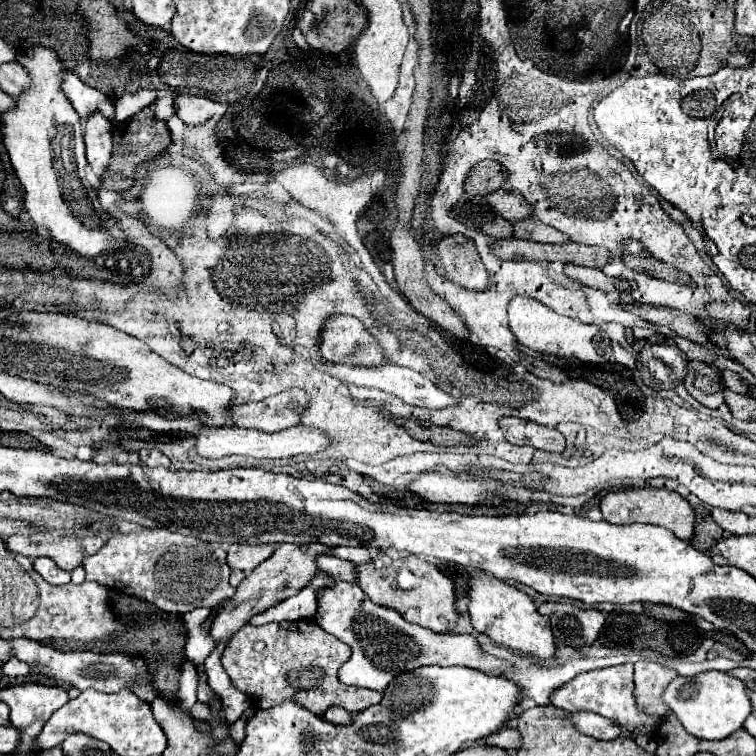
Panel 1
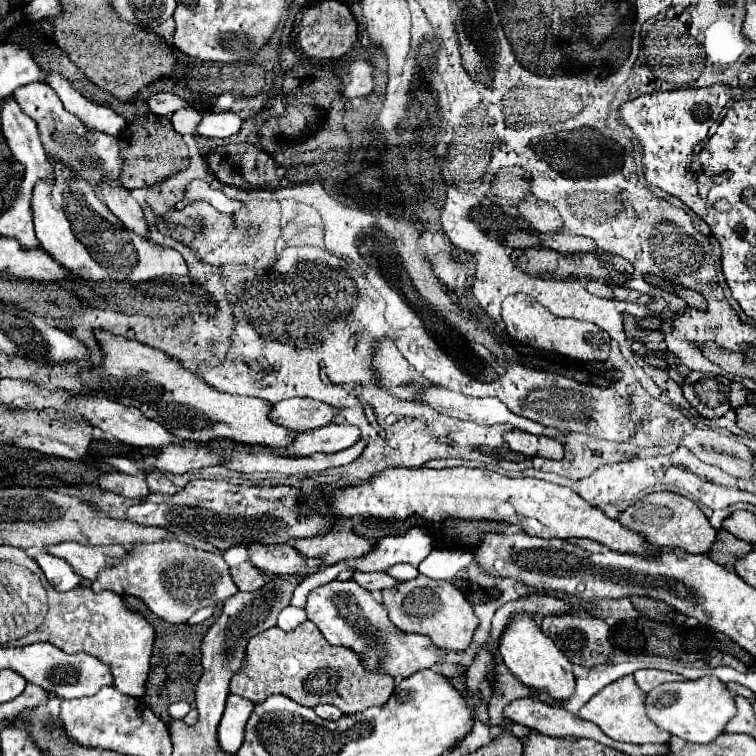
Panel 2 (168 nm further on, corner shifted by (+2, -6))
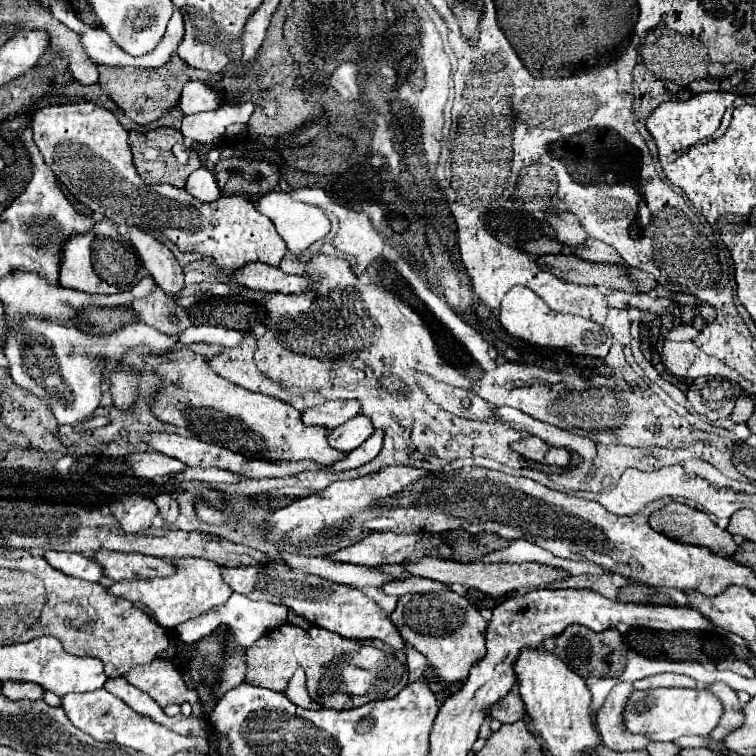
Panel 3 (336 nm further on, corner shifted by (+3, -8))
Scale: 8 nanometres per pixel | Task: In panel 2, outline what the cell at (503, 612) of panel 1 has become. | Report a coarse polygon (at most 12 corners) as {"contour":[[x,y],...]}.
{"contour":[[527,615],[501,637],[509,671],[553,703],[575,693],[573,665]]}

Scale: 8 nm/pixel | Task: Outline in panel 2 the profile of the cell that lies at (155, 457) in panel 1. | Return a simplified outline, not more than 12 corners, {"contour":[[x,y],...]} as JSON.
{"contour":[[147,473],[153,493],[175,495],[173,483],[161,473]]}

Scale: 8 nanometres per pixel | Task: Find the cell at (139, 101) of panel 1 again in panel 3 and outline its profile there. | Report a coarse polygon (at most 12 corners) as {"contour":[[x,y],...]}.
{"contour":[[186,83],[180,109],[212,111],[222,103],[204,83]]}

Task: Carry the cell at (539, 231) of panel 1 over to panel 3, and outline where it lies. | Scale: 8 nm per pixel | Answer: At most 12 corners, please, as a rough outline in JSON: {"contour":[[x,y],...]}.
{"contour":[[598,239],[574,255],[594,263],[622,263],[616,249]]}

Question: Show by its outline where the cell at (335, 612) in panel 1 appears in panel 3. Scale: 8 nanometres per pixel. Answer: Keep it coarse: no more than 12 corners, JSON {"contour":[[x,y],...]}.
{"contour":[[282,563],[224,567],[232,591],[340,637],[406,649],[362,589]]}

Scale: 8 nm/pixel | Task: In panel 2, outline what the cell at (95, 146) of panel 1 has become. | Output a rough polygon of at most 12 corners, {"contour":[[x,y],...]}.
{"contour":[[103,185],[101,199],[123,227],[149,239],[139,203],[123,187]]}

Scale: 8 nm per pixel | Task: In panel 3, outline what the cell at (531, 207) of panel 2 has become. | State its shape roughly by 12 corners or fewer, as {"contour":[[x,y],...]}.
{"contour":[[552,211],[546,223],[564,245],[588,239],[572,213]]}

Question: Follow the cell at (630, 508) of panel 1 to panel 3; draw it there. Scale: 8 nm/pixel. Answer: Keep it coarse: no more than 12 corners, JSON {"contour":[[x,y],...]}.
{"contour":[[676,501],[650,513],[648,525],[718,557],[736,551],[726,529]]}

